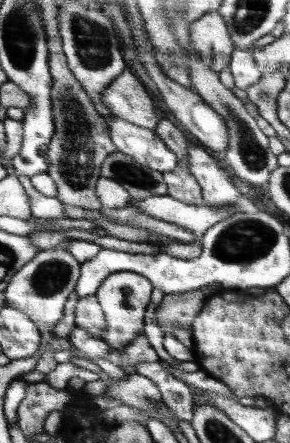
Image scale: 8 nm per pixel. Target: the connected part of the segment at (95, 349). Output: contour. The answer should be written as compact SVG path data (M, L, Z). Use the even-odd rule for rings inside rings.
M76 326L72 329L68 341L71 347L69 351L55 352L57 363L68 363L74 358L87 360L95 357L106 358L108 350L114 349L101 338L94 337L86 330Z

